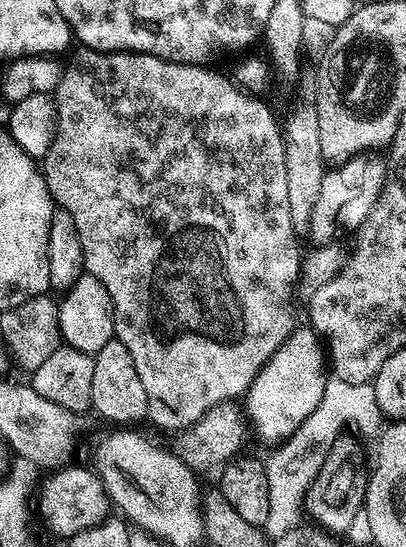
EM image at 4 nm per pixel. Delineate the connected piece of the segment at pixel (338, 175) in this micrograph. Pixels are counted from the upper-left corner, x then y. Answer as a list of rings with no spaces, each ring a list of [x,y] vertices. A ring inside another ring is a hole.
[[[368,154],[356,156],[344,164],[325,171],[322,178],[322,190],[318,194],[318,202],[314,202],[314,210],[310,214],[310,222],[308,223],[307,235],[312,236],[311,243],[313,245],[333,243],[337,239],[336,231],[339,228],[355,230],[360,227],[361,222],[366,218],[366,214],[370,214],[374,202],[380,197],[380,191],[384,189],[384,177],[386,175],[385,161],[383,159],[371,160],[370,157],[371,155]]]

